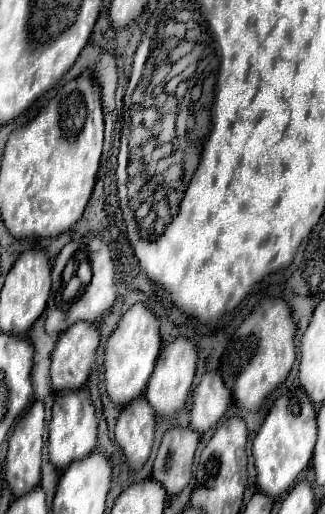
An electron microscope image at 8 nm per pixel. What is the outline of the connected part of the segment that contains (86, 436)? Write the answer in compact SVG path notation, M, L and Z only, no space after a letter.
M87 389L77 391L65 391L57 393L57 399L53 403L53 417L49 423L49 461L57 469L67 469L73 461L79 461L81 457L87 457L97 445L97 417L95 407L89 401Z

